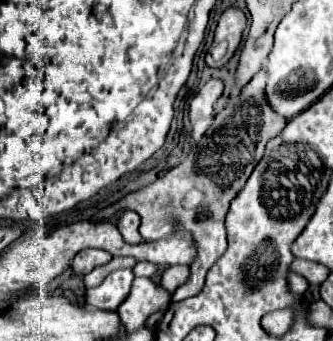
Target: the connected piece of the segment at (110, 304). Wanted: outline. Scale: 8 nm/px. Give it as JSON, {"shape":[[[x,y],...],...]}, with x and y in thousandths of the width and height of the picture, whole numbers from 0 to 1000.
{"shape":[[[393,786],[333,798],[297,839],[261,850],[255,862],[261,897],[297,903],[297,909],[351,909],[357,891],[381,874],[399,815],[405,804]]]}

